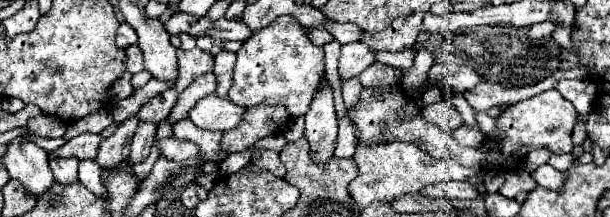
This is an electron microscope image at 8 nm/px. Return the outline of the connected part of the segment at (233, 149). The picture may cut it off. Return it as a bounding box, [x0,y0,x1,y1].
[219,105,291,155]

